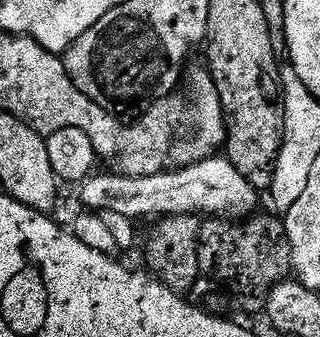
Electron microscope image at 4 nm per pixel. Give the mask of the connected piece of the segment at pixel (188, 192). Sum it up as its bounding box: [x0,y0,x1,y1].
[79,155,261,223]

